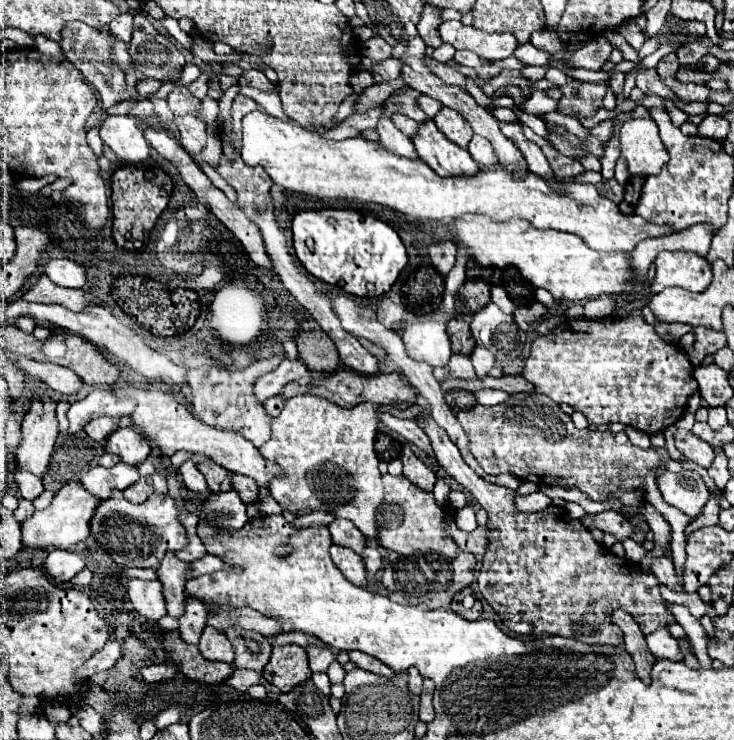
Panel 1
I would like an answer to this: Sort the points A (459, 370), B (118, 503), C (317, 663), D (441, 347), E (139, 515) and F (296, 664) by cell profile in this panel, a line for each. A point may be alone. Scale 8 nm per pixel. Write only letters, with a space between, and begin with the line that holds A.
A
B E
C
D
F

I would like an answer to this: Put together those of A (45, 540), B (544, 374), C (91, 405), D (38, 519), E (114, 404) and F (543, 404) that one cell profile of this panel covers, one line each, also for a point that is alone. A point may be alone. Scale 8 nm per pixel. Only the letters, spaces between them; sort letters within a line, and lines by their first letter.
A D
B
C E
F

